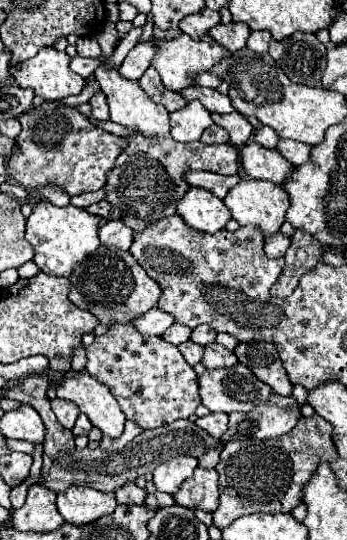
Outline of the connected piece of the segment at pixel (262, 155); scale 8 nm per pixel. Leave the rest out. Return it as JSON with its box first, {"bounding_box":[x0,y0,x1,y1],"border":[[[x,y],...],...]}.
{"bounding_box":[240,142,294,184],"border":[[[256,142],[246,144],[240,150],[240,156],[244,172],[256,180],[270,180],[274,184],[284,184],[294,172],[294,166],[278,150],[262,148]]]}

